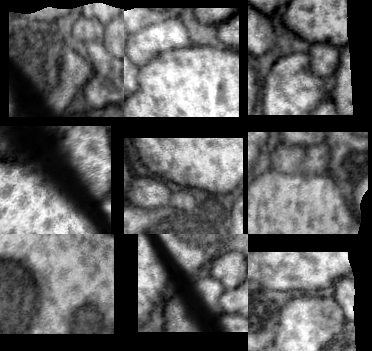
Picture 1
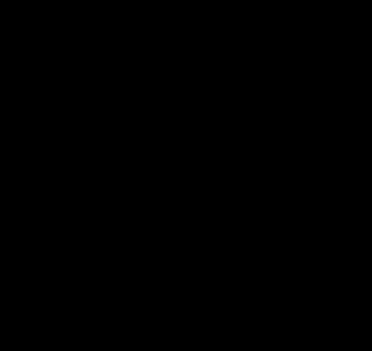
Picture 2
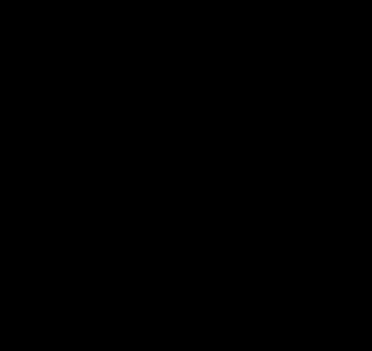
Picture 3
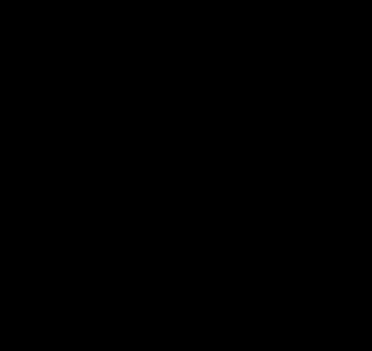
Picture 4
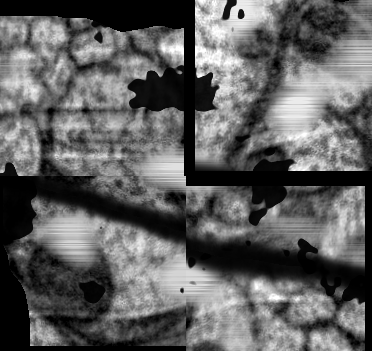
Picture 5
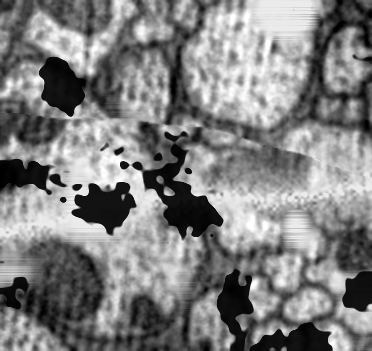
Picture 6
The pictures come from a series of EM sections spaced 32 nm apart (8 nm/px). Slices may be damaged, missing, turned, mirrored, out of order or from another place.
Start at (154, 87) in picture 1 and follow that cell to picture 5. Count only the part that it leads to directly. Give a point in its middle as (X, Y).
(119, 135)

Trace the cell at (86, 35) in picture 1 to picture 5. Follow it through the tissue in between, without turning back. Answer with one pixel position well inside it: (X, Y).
(9, 32)

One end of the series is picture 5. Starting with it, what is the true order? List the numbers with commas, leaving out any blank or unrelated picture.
5, 6, 1

